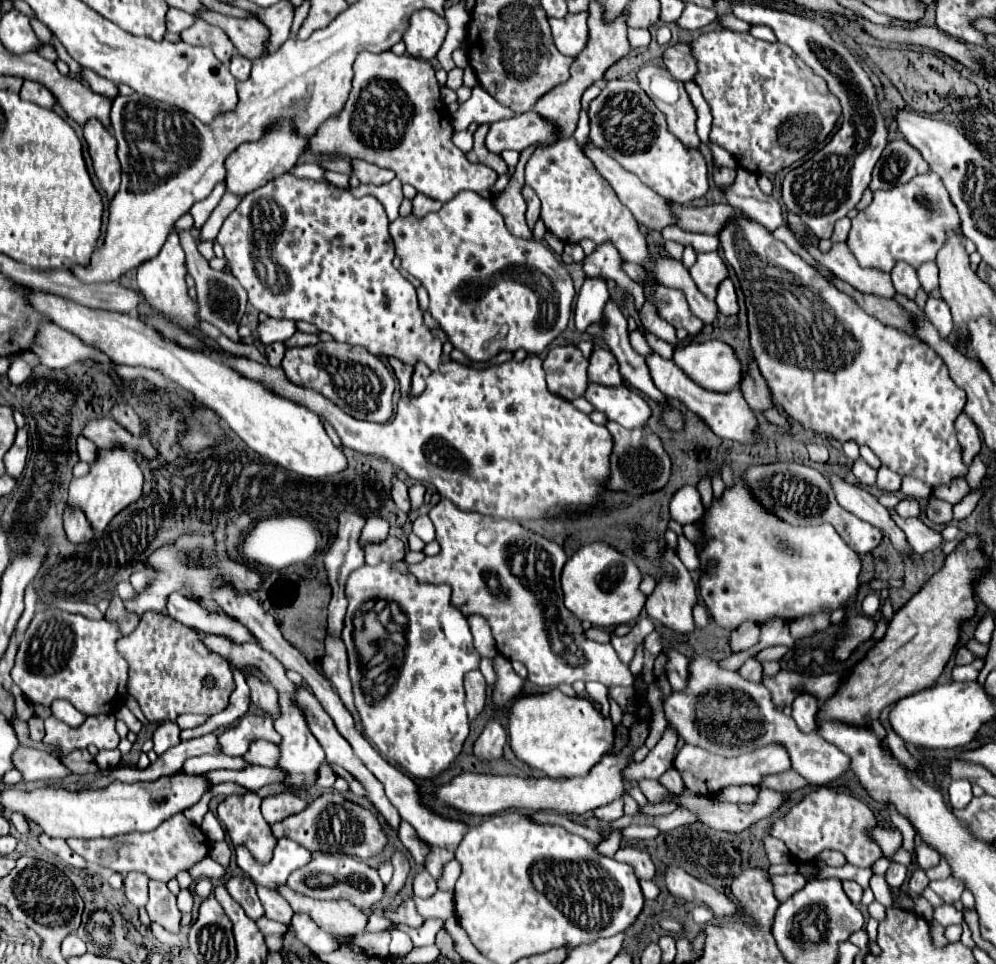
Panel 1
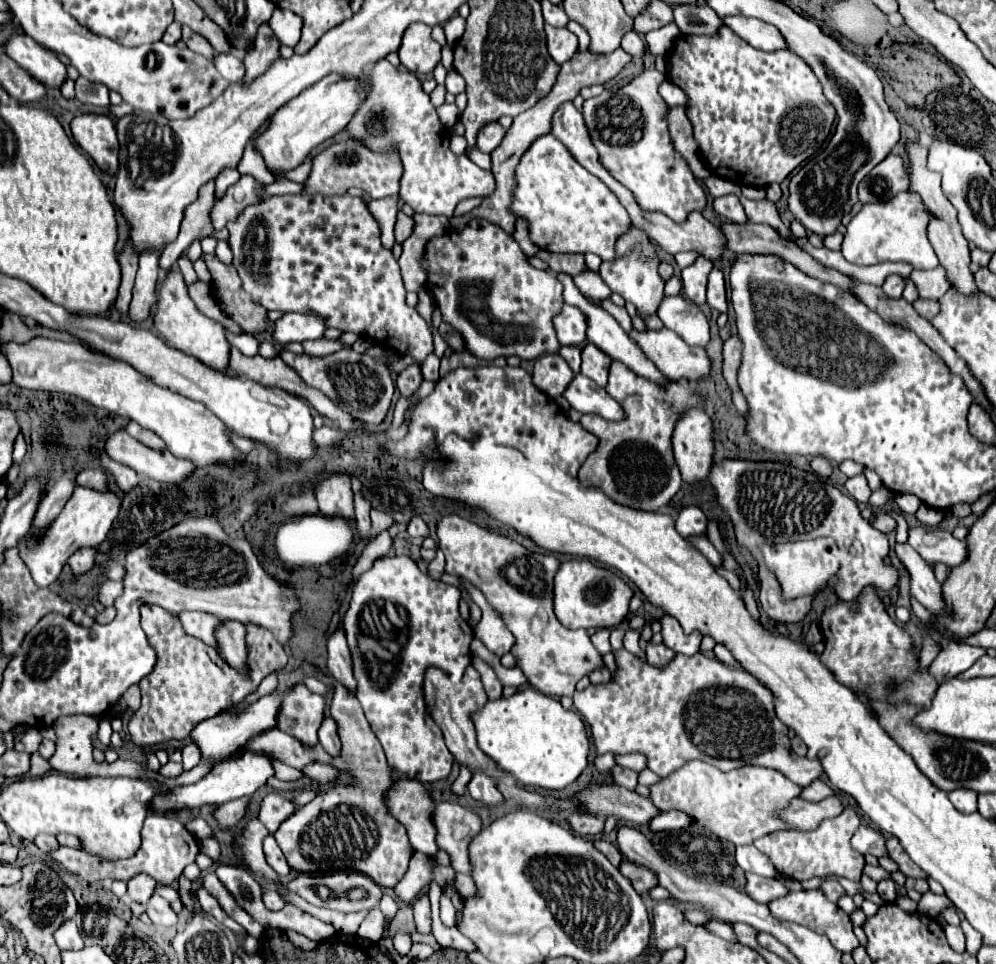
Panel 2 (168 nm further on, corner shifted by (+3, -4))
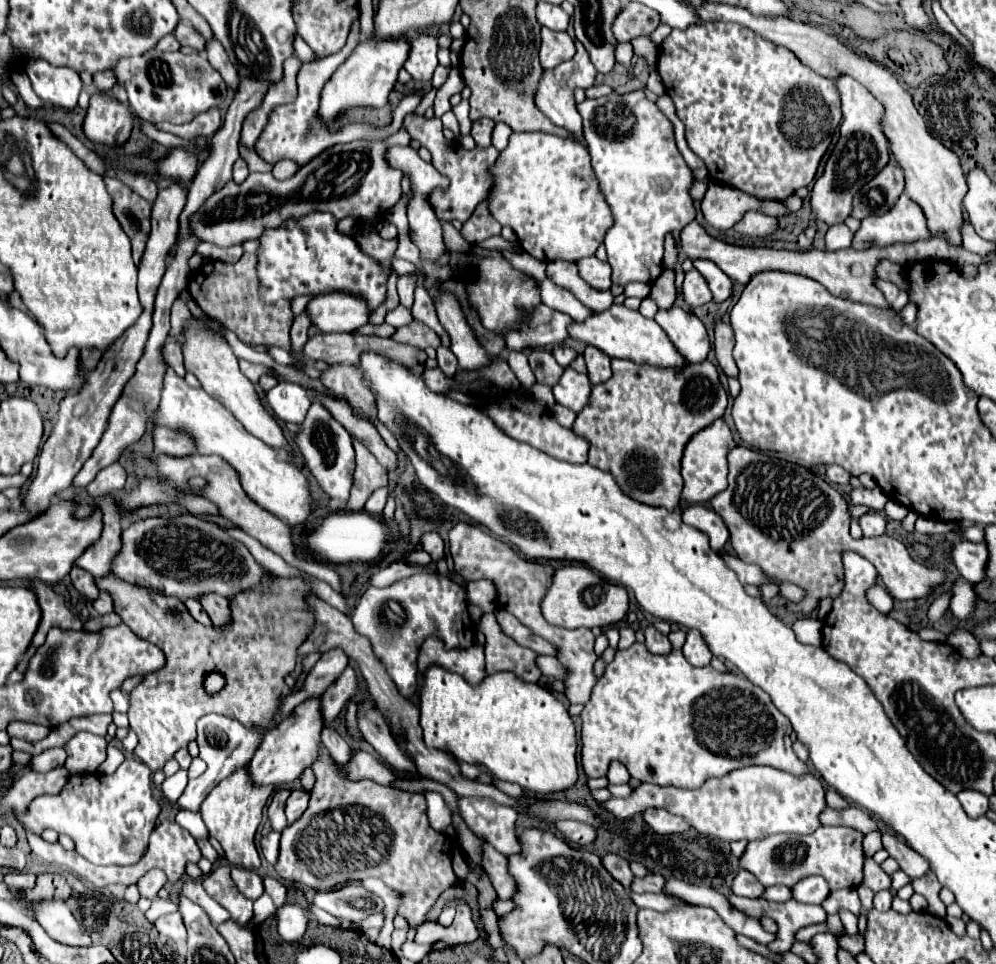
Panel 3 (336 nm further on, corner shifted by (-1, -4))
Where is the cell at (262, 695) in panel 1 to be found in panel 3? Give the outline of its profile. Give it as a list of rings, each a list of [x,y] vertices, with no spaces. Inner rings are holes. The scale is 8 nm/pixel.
[[[208,594],[204,598],[200,598],[204,610],[208,612],[210,620],[214,626],[226,626],[232,616],[230,616],[230,602],[224,598],[224,596],[218,596],[218,594]]]

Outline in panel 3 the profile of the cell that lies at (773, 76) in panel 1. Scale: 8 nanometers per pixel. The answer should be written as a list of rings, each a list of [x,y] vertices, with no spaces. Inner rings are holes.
[[[704,22],[700,26],[690,26],[686,30],[672,30],[672,34],[660,46],[658,68],[660,68],[660,76],[662,76],[666,94],[674,100],[676,114],[686,126],[686,142],[690,146],[690,150],[704,160],[712,182],[722,184],[722,186],[730,186],[730,188],[738,188],[738,190],[752,194],[756,198],[762,198],[762,200],[782,200],[782,198],[790,196],[794,192],[794,188],[810,186],[810,182],[814,180],[818,162],[824,156],[824,152],[828,150],[832,136],[834,136],[838,124],[842,122],[838,90],[830,78],[824,78],[824,76],[812,72],[812,68],[804,66],[792,54],[792,50],[788,50],[784,46],[776,46],[776,44],[768,42],[766,38],[760,38],[756,32],[752,32],[744,26],[736,26],[732,22]]]

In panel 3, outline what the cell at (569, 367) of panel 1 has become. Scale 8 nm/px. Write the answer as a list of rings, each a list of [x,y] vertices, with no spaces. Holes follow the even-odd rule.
[[[544,348],[532,350],[528,360],[530,360],[530,366],[534,370],[538,384],[556,386],[556,382],[560,382],[560,374],[564,374],[564,368],[552,358],[550,350],[544,350]]]

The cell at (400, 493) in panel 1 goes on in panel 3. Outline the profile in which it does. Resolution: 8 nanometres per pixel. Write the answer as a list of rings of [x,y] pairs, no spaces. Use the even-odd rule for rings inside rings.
[[[424,532],[422,534],[422,548],[432,556],[432,560],[438,560],[444,556],[444,542],[438,532]]]

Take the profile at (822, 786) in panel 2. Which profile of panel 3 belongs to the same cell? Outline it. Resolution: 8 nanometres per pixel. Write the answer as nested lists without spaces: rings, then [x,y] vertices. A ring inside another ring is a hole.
[[[826,788],[826,802],[832,808],[846,808],[848,806],[848,802],[834,788]]]

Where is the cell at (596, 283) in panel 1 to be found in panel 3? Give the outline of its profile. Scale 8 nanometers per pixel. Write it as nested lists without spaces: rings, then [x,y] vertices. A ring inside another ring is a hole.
[[[538,306],[532,320],[518,332],[510,332],[506,338],[506,348],[522,352],[524,348],[536,346],[556,346],[568,340],[568,314],[560,314],[548,306]]]

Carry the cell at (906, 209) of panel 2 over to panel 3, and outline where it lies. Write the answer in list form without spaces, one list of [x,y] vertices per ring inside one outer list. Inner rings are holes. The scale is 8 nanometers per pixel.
[[[902,194],[886,214],[868,216],[860,222],[852,248],[870,250],[876,246],[884,248],[898,242],[916,242],[924,238],[930,238],[930,230],[920,206]]]

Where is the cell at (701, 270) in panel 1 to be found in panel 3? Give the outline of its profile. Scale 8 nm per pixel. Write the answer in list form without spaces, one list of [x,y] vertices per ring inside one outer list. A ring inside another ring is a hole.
[[[698,270],[686,272],[686,278],[684,278],[684,296],[686,296],[686,302],[690,306],[702,306],[702,304],[712,300],[710,288],[708,288],[704,276]]]

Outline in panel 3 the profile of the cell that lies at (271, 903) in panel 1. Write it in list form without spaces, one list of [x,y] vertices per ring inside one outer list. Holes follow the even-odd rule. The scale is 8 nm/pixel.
[[[264,878],[264,890],[272,896],[274,904],[280,908],[286,904],[286,886],[276,878]]]

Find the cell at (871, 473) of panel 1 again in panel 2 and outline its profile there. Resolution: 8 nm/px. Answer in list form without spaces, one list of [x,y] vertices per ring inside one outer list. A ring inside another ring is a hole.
[[[860,474],[860,476],[854,476],[854,478],[848,478],[848,482],[846,482],[846,490],[848,490],[848,494],[856,500],[856,502],[868,502],[868,498],[870,498],[870,494],[872,494],[872,490],[870,490],[870,486],[868,486],[868,482],[866,482],[866,478]]]

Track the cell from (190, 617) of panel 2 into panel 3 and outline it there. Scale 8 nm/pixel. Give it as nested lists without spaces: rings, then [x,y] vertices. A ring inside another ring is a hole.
[[[186,600],[184,604],[186,604],[188,612],[192,614],[192,618],[194,618],[196,622],[200,622],[200,624],[204,624],[204,626],[210,626],[210,618],[208,618],[208,614],[204,612],[204,608],[200,606],[198,600]]]

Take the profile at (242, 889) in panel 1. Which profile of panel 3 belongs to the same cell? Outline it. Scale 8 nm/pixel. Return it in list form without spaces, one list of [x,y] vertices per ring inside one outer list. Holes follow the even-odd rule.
[[[230,866],[230,872],[232,872],[234,884],[238,886],[238,890],[240,890],[246,898],[256,900],[256,898],[264,892],[262,878],[260,878],[254,870],[242,868],[242,866]]]

